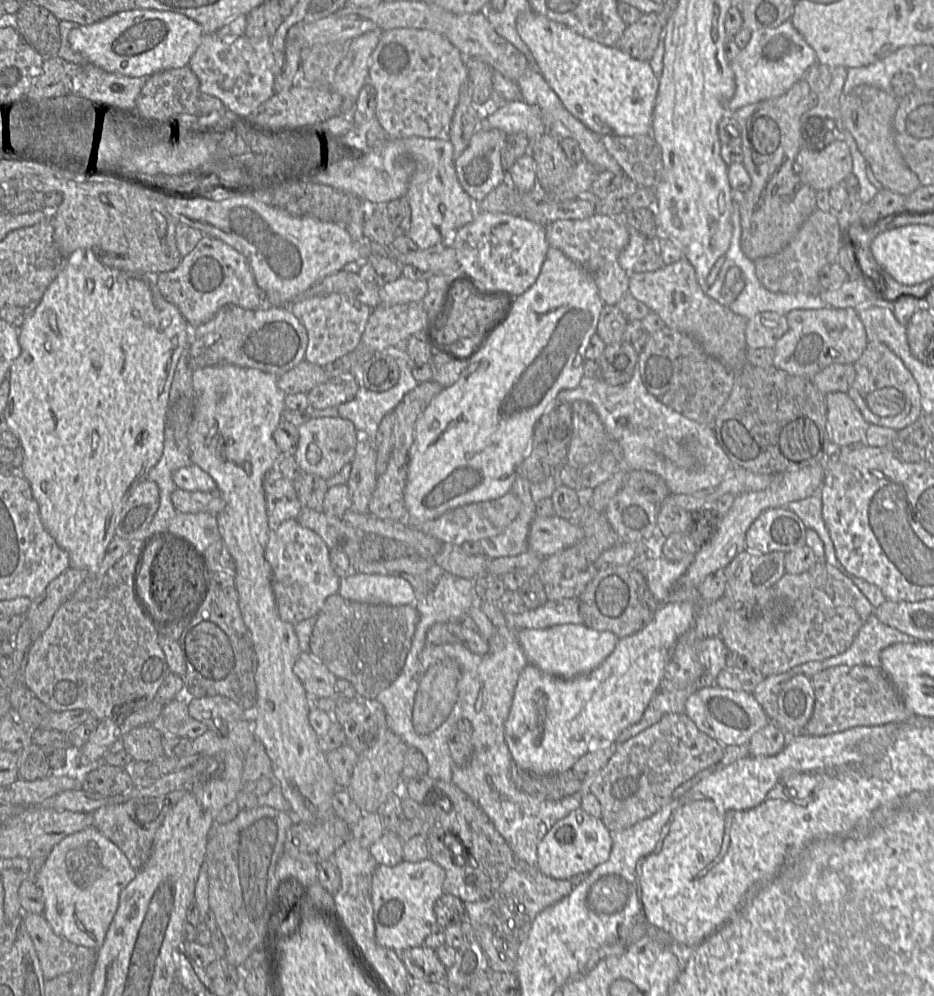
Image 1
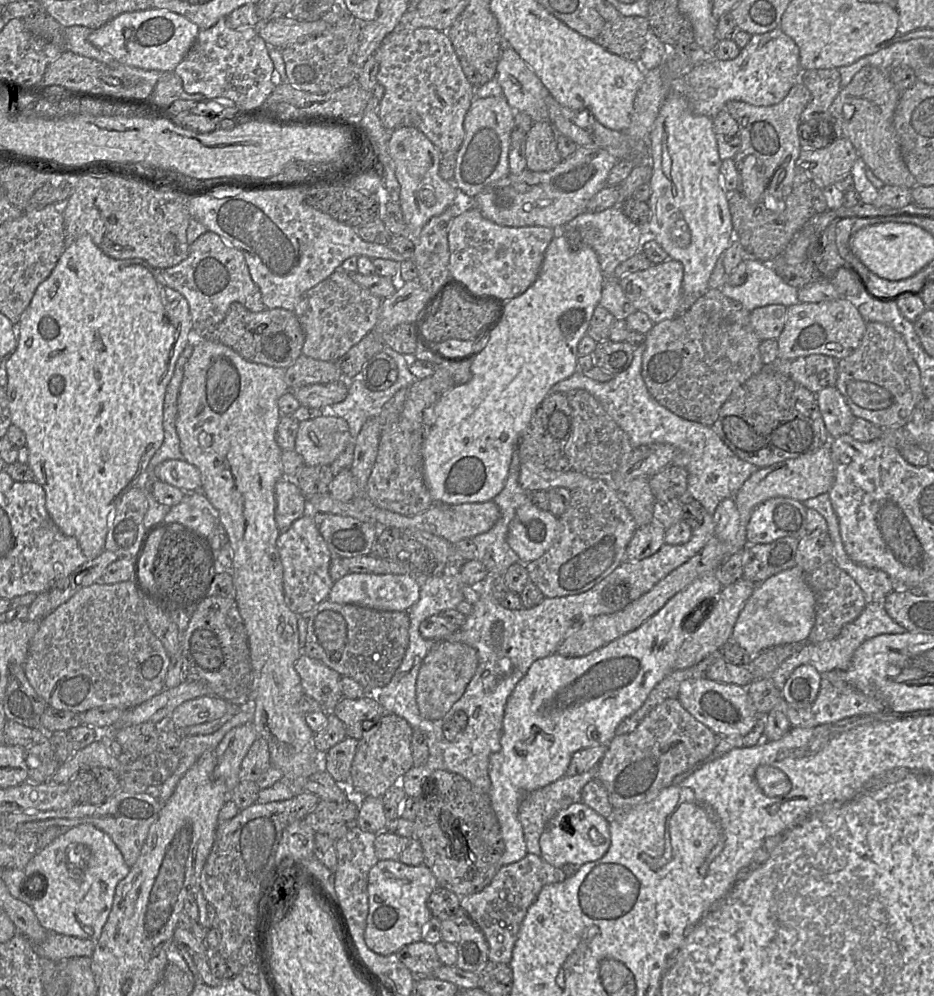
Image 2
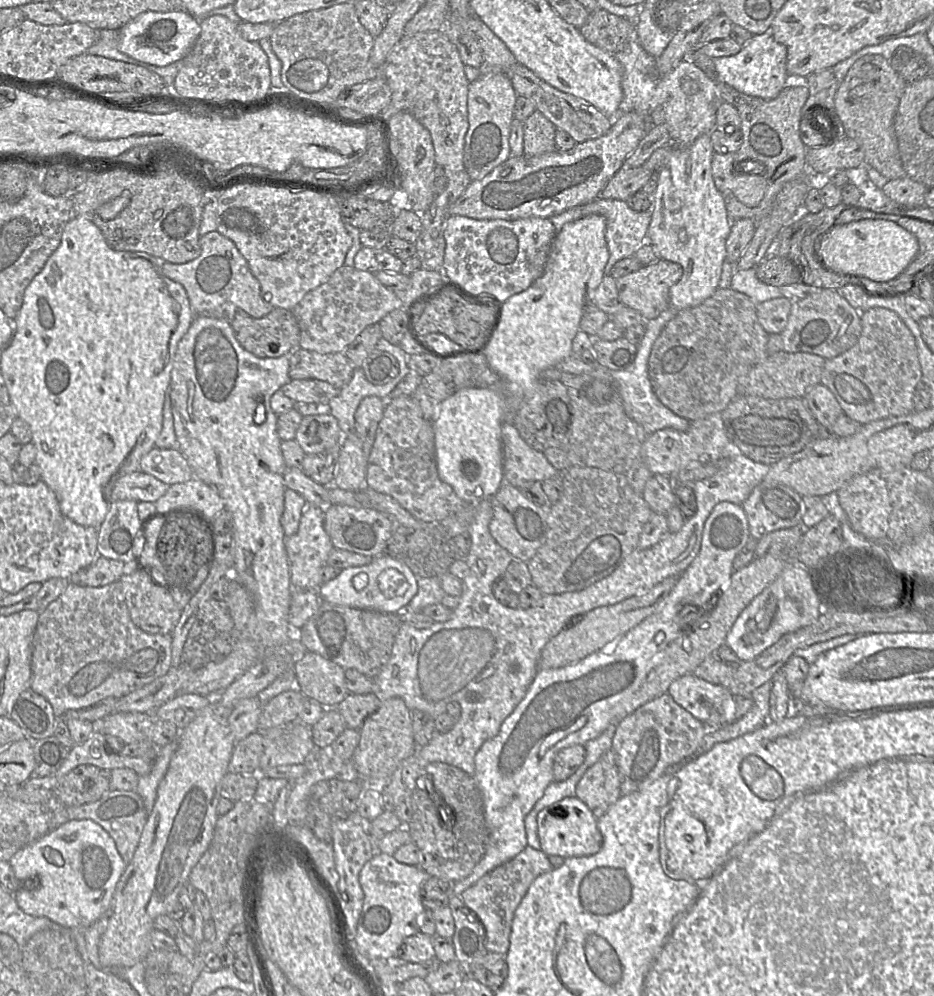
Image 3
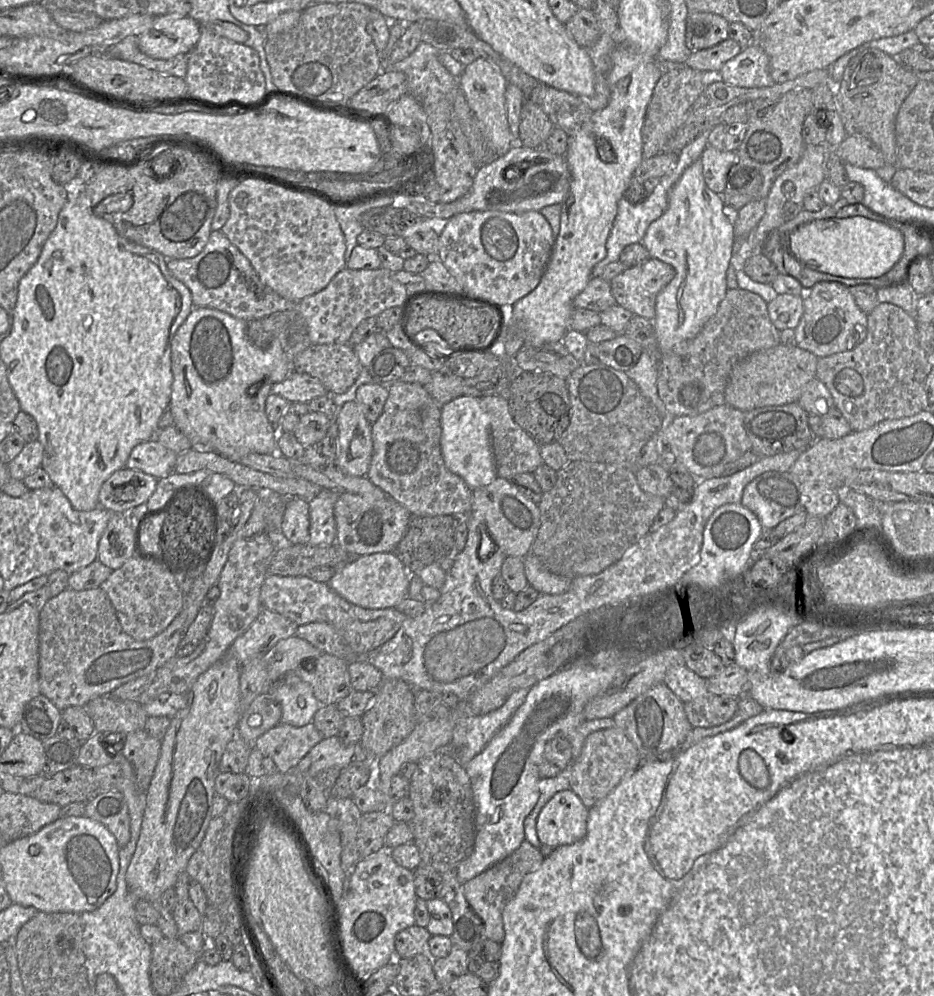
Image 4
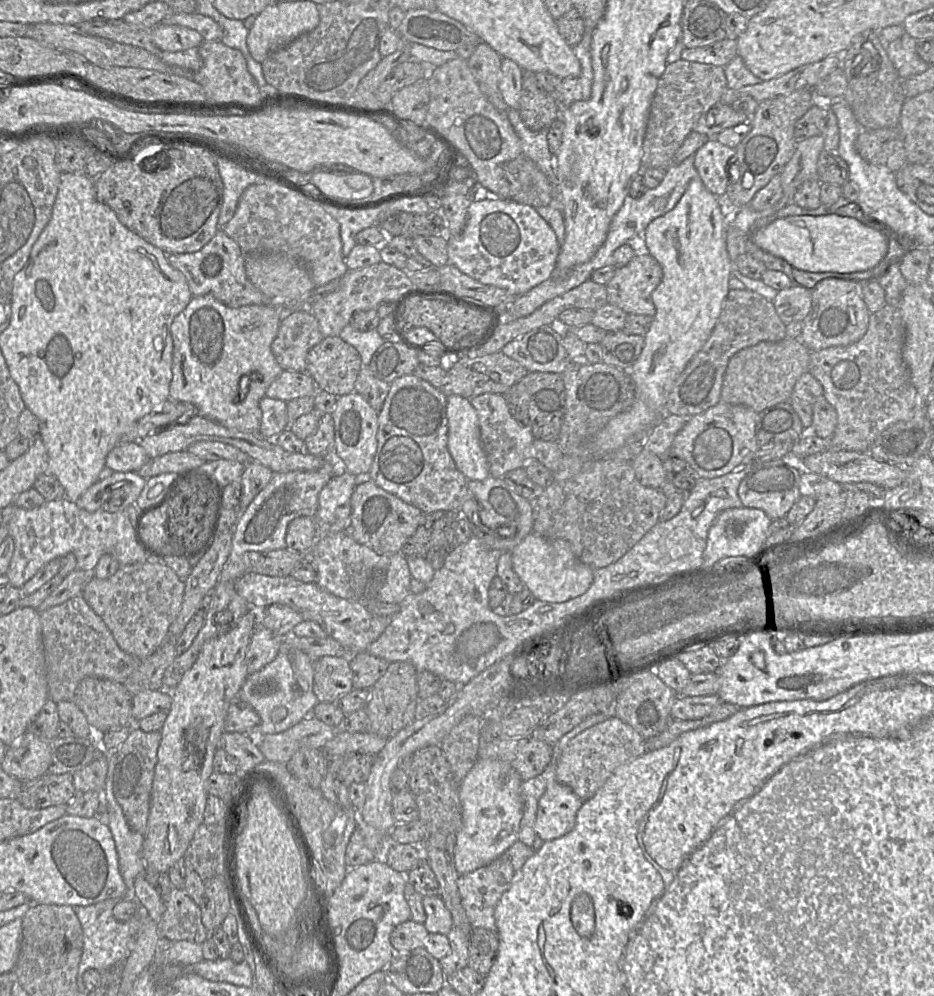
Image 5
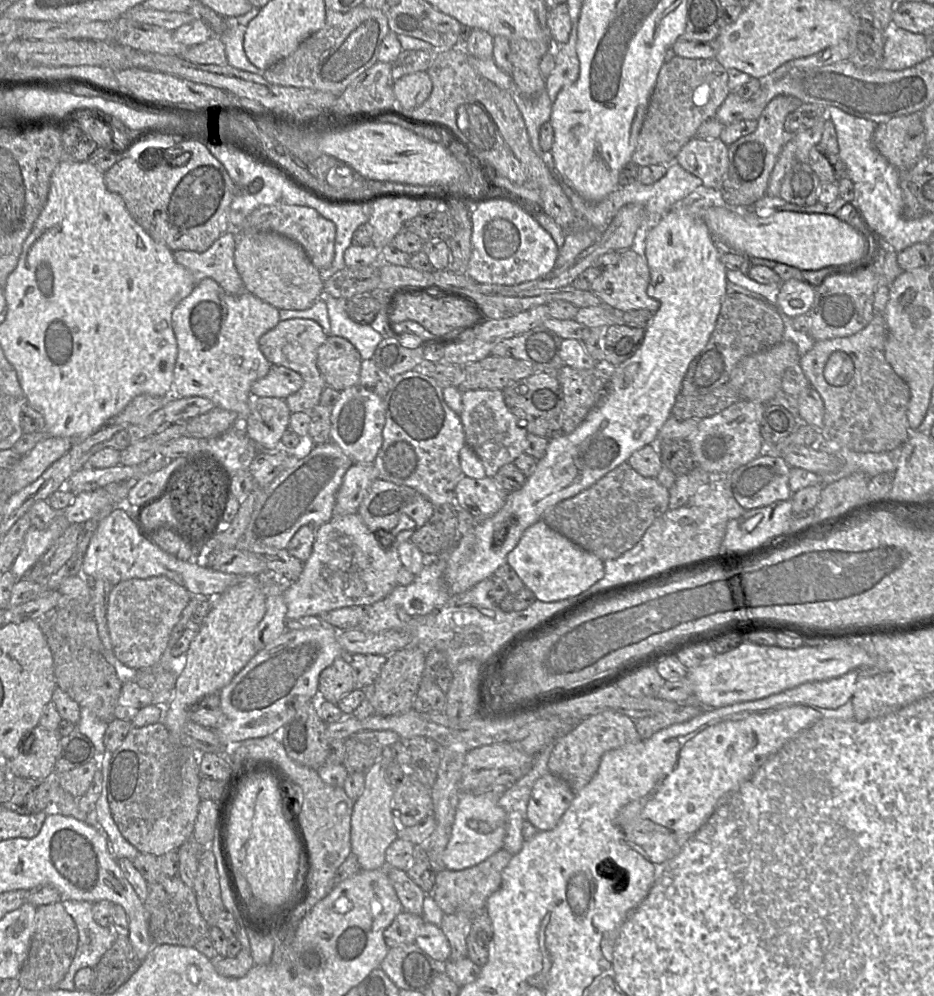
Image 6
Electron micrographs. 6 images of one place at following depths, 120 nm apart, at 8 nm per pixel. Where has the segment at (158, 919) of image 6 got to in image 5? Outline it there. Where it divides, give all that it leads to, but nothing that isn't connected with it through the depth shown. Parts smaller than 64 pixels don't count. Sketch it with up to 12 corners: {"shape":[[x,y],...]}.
{"shape":[[173,888],[156,923],[163,939],[202,944],[200,907]]}

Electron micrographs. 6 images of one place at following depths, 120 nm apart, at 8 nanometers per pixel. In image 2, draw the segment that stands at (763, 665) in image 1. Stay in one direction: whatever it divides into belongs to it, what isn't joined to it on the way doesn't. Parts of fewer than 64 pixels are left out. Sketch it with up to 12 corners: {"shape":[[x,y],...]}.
{"shape":[[833,561],[806,573],[814,626],[806,639],[835,638],[867,604]]}

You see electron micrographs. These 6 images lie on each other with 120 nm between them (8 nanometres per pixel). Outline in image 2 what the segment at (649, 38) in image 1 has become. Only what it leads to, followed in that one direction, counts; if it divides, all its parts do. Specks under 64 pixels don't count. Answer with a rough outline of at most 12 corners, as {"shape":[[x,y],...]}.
{"shape":[[646,17],[606,21],[593,41],[639,62],[649,30]]}

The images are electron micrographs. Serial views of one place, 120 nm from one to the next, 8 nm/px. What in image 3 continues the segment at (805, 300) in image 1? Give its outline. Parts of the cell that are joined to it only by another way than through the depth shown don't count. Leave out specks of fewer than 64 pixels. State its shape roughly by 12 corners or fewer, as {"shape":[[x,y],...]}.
{"shape":[[754,267],[735,270],[730,288],[756,305],[783,297],[757,278]]}

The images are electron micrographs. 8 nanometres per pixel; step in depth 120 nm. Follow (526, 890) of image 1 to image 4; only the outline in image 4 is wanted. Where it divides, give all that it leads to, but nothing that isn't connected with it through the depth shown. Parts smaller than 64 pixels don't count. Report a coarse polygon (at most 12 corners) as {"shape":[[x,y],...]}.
{"shape":[[524,840],[501,862],[463,884],[483,924],[501,945],[503,912],[524,877],[545,860]]}

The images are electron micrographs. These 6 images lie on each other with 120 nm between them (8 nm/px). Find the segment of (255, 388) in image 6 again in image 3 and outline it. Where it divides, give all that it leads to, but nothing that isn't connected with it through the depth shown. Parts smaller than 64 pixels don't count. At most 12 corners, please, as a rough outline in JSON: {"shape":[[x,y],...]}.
{"shape":[[291,379],[279,390],[295,402],[328,403],[339,389]]}

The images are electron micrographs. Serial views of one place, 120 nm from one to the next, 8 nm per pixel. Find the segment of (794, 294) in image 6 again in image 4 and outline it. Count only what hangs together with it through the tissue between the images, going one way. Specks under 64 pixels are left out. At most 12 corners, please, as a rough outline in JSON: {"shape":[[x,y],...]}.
{"shape":[[778,294],[768,303],[779,330],[795,329],[804,296]]}

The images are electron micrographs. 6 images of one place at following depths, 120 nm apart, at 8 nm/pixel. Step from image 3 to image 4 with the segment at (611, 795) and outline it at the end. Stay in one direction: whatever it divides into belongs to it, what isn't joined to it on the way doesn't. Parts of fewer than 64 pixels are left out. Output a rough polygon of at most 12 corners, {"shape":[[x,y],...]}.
{"shape":[[621,729],[586,738],[570,790],[590,809],[642,762]]}

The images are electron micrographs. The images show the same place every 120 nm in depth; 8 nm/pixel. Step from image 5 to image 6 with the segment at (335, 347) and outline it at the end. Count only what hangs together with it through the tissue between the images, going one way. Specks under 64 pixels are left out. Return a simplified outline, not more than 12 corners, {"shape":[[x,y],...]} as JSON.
{"shape":[[328,335],[317,367],[341,392],[359,384],[362,358],[347,339]]}

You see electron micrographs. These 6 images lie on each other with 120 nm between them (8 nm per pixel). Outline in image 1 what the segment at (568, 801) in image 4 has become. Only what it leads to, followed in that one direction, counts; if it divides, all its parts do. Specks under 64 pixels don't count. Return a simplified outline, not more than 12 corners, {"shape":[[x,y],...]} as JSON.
{"shape":[[578,808],[538,845],[537,868],[570,880],[606,862],[612,832]]}

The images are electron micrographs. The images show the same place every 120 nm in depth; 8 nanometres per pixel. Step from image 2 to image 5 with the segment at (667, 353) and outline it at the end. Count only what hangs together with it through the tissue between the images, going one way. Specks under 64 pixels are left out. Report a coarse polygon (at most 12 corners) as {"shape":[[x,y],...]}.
{"shape":[[730,290],[710,337],[676,378],[665,414],[720,403],[730,358],[784,340],[773,302]]}

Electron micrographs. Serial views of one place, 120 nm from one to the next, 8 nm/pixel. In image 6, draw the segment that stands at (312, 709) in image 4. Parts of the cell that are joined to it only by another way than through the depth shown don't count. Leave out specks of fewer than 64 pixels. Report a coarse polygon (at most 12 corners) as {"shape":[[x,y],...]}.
{"shape":[[326,624],[286,630],[219,692],[226,746],[277,736],[345,656]]}

